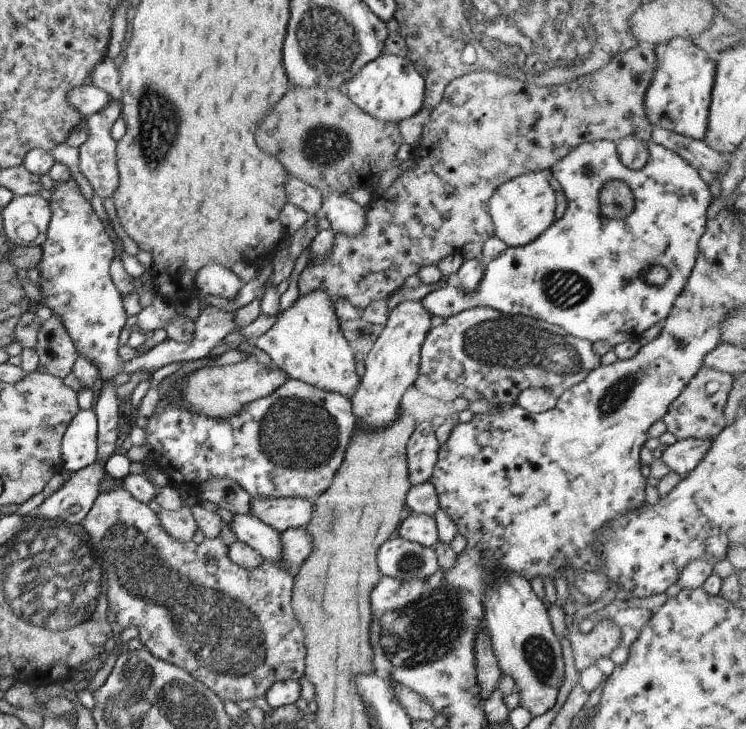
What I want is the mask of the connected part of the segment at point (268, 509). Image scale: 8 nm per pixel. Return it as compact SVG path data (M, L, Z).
M251 497L251 514L259 518L264 524L271 526L279 533L283 533L289 528L305 527L311 519L313 513L313 503L309 499L294 497L262 498Z

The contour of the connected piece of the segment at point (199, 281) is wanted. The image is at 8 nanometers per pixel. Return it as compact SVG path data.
M210 263L197 272L195 284L197 296L213 294L232 300L238 296L244 282L225 266Z

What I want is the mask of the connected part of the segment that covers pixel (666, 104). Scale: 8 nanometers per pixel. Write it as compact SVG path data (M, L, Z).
M676 37L658 43L654 52L657 62L655 73L644 101L647 119L653 126L703 140L707 131L717 60L702 50L693 38Z

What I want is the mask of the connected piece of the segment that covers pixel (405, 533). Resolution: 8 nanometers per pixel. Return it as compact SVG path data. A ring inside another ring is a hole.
M416 513L399 524L398 534L404 540L433 547L439 542L435 518L424 513Z

